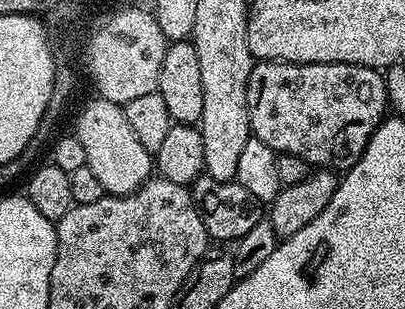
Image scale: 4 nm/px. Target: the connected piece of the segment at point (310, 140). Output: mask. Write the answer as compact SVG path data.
M261 62L251 67L247 85L249 124L254 137L265 140L275 153L301 156L313 168L346 172L357 164L389 110L384 75L374 66L344 62Z

